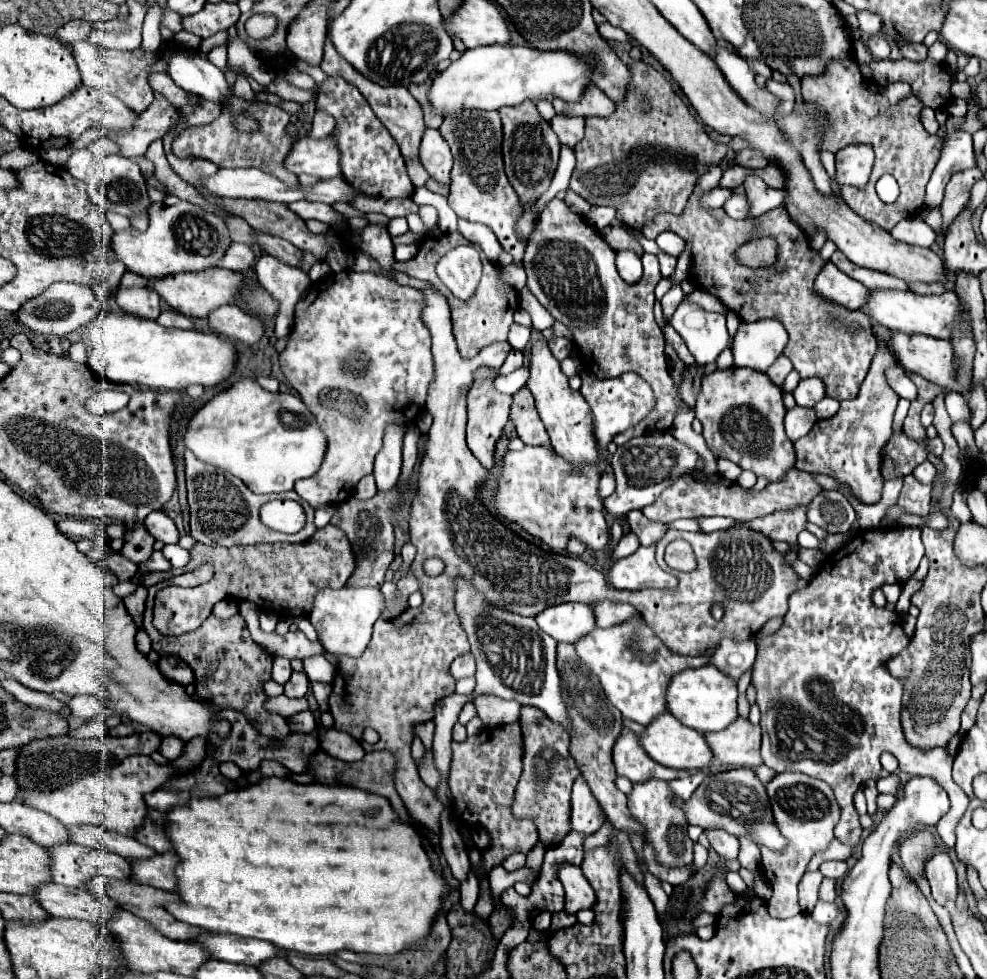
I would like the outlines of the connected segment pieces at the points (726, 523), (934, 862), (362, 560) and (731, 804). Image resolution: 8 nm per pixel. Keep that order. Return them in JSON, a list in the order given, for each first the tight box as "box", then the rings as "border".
[{"box":[697,518,737,532],"border":[[[699,518],[697,524],[703,532],[713,532],[713,530],[725,530],[737,522],[731,518]]]},{"box":[925,850,957,904],"border":[[[937,850],[931,860],[925,864],[925,876],[931,884],[931,894],[937,904],[943,904],[945,900],[957,898],[957,876],[955,866],[947,852]]]},{"box":[331,486,399,588],"border":[[[395,486],[391,492],[383,494],[377,492],[371,500],[357,500],[351,498],[343,502],[341,506],[335,506],[335,514],[331,518],[331,524],[341,528],[351,544],[353,556],[355,556],[355,572],[347,580],[349,588],[361,588],[361,586],[375,586],[379,588],[385,582],[385,574],[389,570],[389,564],[395,558],[395,536],[393,526],[389,522],[391,508],[395,506],[395,500],[399,496],[399,486]]]},{"box":[681,768,787,850],"border":[[[735,768],[721,774],[707,774],[703,784],[693,792],[689,800],[683,802],[681,808],[687,818],[687,824],[691,826],[723,828],[733,836],[751,834],[755,844],[763,844],[771,850],[781,850],[787,844],[773,822],[765,786],[755,778],[751,768]]]}]

